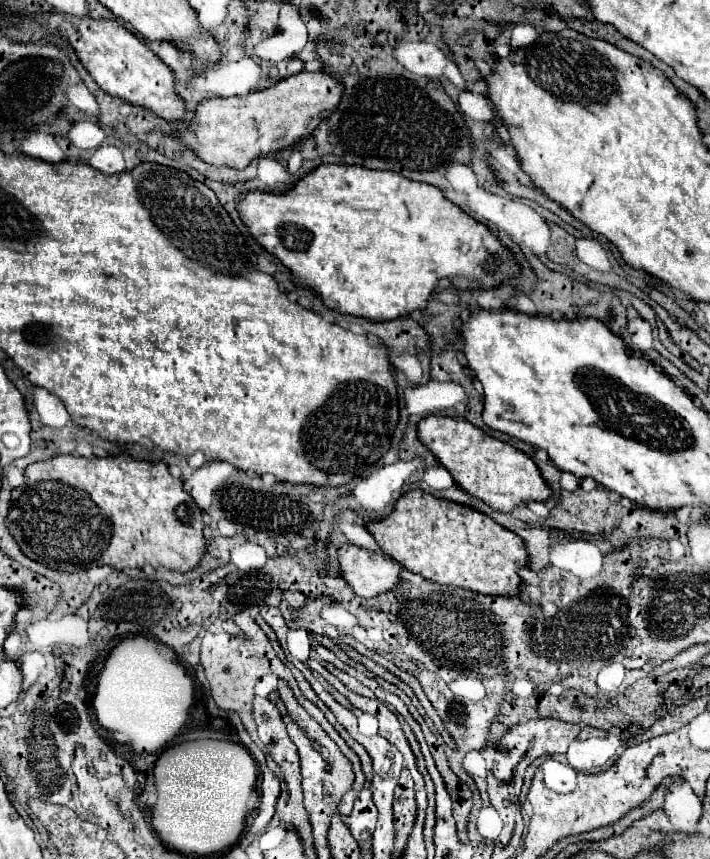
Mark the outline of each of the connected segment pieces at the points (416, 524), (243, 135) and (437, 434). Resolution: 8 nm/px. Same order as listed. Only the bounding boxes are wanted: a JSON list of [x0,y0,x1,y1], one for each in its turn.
[[367,490,529,596],[179,72,343,170],[419,416,553,512]]

